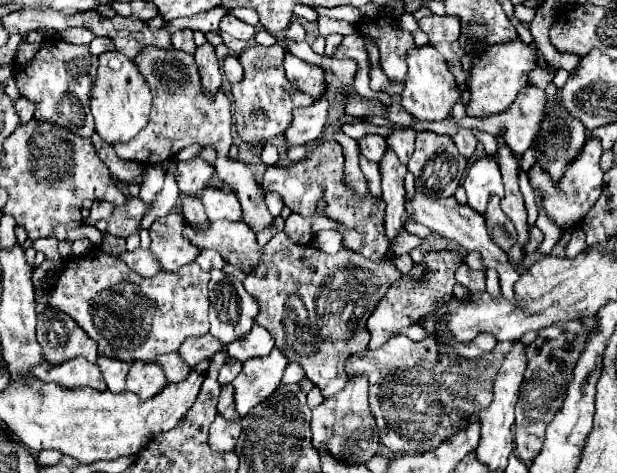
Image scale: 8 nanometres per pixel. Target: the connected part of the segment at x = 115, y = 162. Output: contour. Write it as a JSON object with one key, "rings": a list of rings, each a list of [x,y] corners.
{"rings":[[[92,134],[92,144],[96,146],[96,152],[100,152],[100,158],[104,160],[104,164],[110,168],[112,176],[118,178],[124,184],[134,184],[140,176],[144,176],[144,166],[140,166],[138,162],[132,160],[124,160],[120,156],[116,156],[114,148],[104,142],[98,134]]]}

